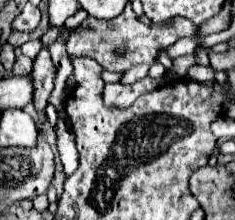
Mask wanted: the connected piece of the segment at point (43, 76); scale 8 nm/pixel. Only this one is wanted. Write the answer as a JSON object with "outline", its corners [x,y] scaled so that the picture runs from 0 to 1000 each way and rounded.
{"outline":[[[179,214],[179,232],[162,241],[153,277],[145,277],[145,314],[136,314],[136,386],[145,386],[145,486],[153,505],[170,505],[179,523],[196,514],[196,477],[204,477],[204,441],[213,414],[230,395],[230,341],[238,341],[238,305],[213,268],[213,241],[196,214]]]}

